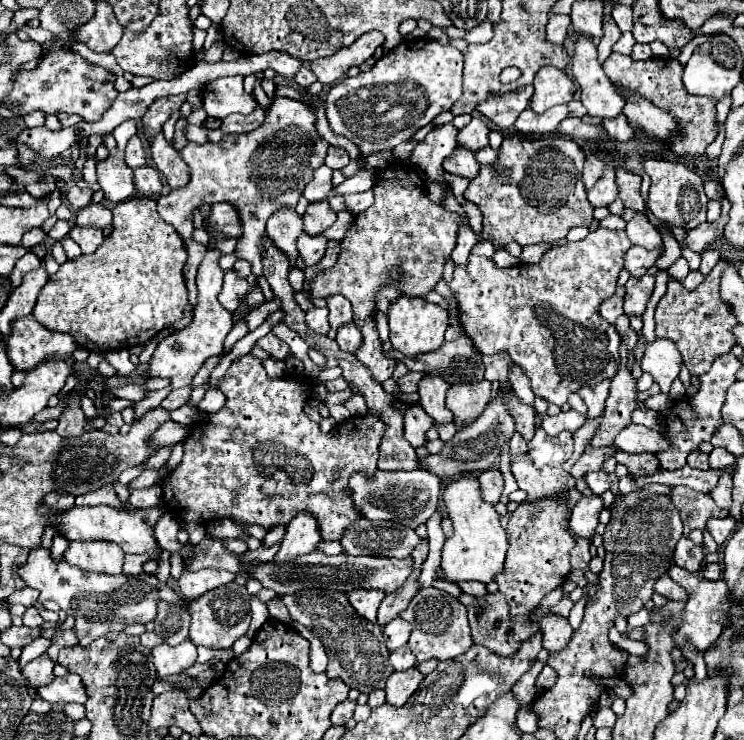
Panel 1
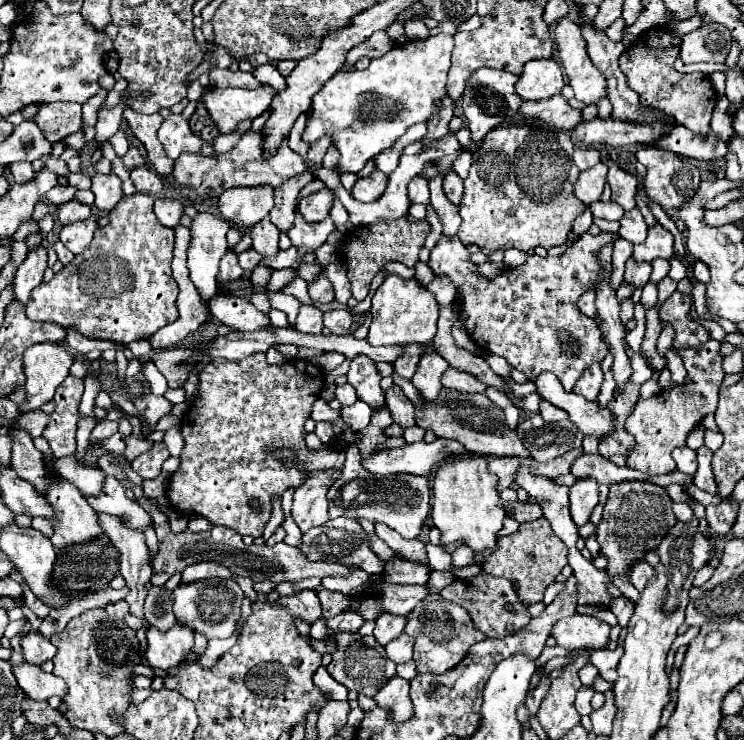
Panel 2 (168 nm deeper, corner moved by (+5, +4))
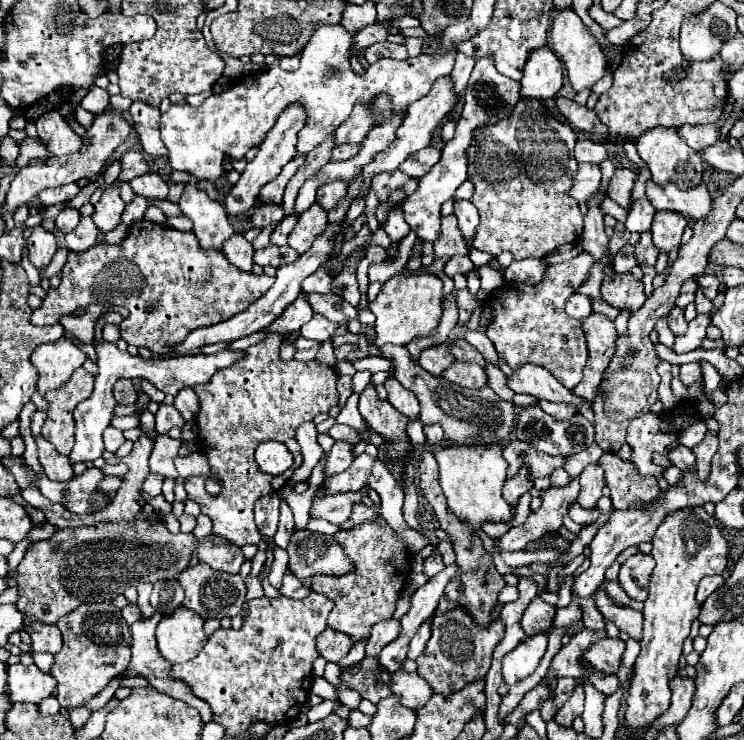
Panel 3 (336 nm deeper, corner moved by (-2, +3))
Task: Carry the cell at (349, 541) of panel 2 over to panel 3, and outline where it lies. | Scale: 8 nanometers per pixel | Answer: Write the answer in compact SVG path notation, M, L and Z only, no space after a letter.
M294 531L288 543L288 555L290 555L290 563L288 567L292 567L292 575L298 579L306 579L312 577L316 573L322 575L346 575L354 569L354 563L344 555L342 547L332 539L332 535L322 535L322 533L312 533L312 531Z

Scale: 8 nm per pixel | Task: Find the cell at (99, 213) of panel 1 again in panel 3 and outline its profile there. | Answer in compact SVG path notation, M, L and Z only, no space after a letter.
M68 207L68 209L62 209L60 215L56 217L56 227L58 227L62 233L68 233L68 231L74 231L74 229L76 229L78 221L80 221L78 209Z

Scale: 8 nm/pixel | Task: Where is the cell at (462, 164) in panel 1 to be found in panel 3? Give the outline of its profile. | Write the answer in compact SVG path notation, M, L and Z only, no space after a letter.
M456 201L454 203L454 215L458 219L460 233L464 235L468 249L472 249L472 235L476 235L478 227L478 211L470 201Z

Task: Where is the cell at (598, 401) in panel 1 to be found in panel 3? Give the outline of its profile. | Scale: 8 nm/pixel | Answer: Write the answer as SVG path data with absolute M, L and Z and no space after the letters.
M600 313L588 315L588 319L582 321L586 343L588 343L588 363L584 367L582 381L572 389L574 395L580 395L582 399L592 401L596 397L596 389L602 381L604 369L608 367L612 355L614 355L614 341L618 337L614 323Z

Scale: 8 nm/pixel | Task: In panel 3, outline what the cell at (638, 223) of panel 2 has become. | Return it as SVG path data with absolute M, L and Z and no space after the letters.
M636 199L632 203L632 209L630 209L624 225L626 225L628 231L644 233L644 231L650 229L652 219L654 219L654 213L656 213L656 209L648 203L648 199Z

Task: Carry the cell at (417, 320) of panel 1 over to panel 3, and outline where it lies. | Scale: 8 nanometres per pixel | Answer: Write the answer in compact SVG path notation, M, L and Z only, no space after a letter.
M394 275L388 281L382 283L380 293L374 301L370 301L370 311L376 315L376 347L382 347L386 343L392 345L406 345L418 335L428 335L432 329L436 329L436 323L442 315L442 281L436 275Z

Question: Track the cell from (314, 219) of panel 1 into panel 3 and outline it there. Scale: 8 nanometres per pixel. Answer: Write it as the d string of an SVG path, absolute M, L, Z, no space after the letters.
M342 179L330 181L330 183L322 185L322 187L318 187L316 203L320 203L324 211L330 211L346 195L346 189L348 189L348 185Z

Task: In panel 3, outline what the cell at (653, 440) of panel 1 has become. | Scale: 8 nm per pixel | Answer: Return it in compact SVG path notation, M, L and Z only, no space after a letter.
M520 365L512 375L508 377L506 383L514 393L528 393L534 395L536 399L548 399L548 401L564 401L564 403L574 403L580 405L584 399L576 397L572 391L568 391L562 383L558 383L552 373L538 365Z

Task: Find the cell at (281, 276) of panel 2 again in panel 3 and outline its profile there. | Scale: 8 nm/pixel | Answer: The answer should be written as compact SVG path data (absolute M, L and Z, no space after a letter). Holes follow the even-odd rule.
M146 219L130 225L128 237L120 245L108 245L106 241L96 243L84 253L68 253L68 263L62 267L62 283L56 291L48 291L42 307L32 313L32 323L36 325L54 325L62 315L70 315L74 309L88 307L94 303L114 303L122 305L130 311L130 315L122 321L120 331L122 339L134 347L146 347L154 355L168 355L170 345L178 345L186 339L186 335L194 329L216 325L232 315L244 311L250 303L260 299L274 283L274 277L268 275L254 275L236 269L222 251L204 251L196 243L196 235L176 231L168 225L150 223ZM132 263L138 267L142 277L142 285L132 279Z

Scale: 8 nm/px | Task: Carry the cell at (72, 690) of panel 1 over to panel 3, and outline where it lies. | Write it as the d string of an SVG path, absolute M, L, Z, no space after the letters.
M8 665L8 697L10 701L40 703L56 691L56 679L42 673L36 665Z

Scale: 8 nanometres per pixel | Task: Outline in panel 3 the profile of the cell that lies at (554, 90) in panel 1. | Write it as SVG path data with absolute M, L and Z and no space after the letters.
M548 47L536 49L528 55L528 63L524 65L522 77L522 97L532 99L550 99L562 87L562 63L554 51Z

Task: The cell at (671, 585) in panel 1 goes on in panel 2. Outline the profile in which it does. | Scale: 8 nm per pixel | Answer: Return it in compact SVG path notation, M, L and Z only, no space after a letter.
M637 562L631 568L631 578L633 578L633 586L641 592L645 590L645 586L649 584L649 580L655 576L655 570L647 564L647 562Z

